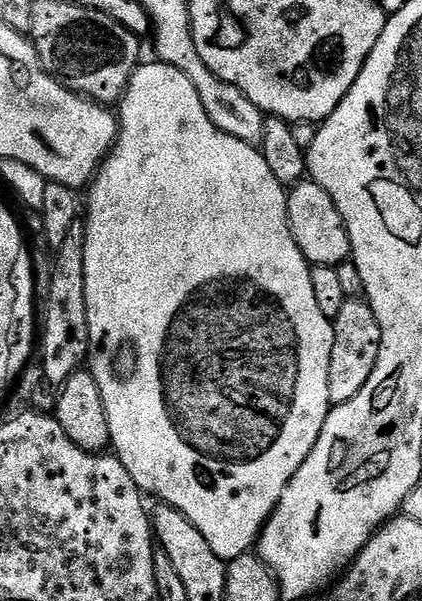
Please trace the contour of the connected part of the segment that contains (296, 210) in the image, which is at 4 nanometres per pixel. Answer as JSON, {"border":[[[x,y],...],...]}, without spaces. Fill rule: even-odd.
{"border":[[[303,180],[297,186],[291,186],[286,200],[288,204],[288,224],[292,232],[292,240],[296,240],[296,248],[304,252],[306,261],[311,266],[339,267],[351,257],[350,237],[346,231],[344,220],[328,192],[319,182]]]}

